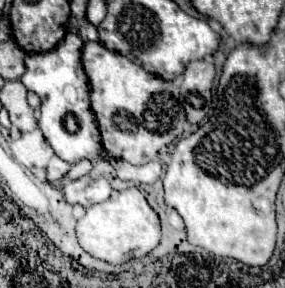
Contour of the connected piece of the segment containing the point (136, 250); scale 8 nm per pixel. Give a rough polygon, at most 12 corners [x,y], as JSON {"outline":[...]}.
{"outline":[[136,186],[90,206],[80,246],[110,264],[158,246],[158,214]]}

